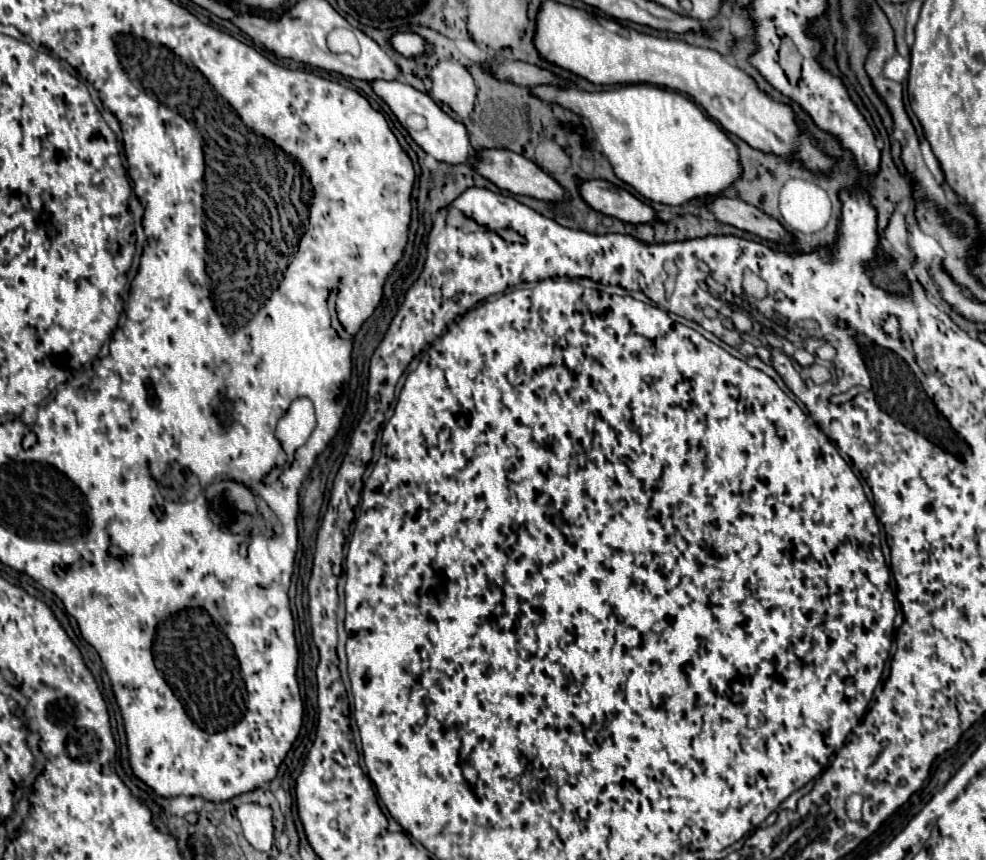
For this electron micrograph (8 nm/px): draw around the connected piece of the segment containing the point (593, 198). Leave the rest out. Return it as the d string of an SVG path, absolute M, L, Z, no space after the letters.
M586 181L580 185L580 193L586 199L586 203L590 203L590 207L602 211L604 215L622 219L624 223L638 225L660 219L650 205L642 203L626 189L608 181Z

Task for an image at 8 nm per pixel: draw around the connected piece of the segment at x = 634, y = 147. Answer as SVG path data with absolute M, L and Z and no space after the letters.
M644 83L624 85L600 93L586 93L576 87L532 87L532 91L548 103L558 103L578 113L594 131L594 137L604 157L610 161L616 177L654 203L680 207L694 199L716 197L742 177L742 163L736 143L722 127L718 127L714 119L710 119L694 101L682 93Z

